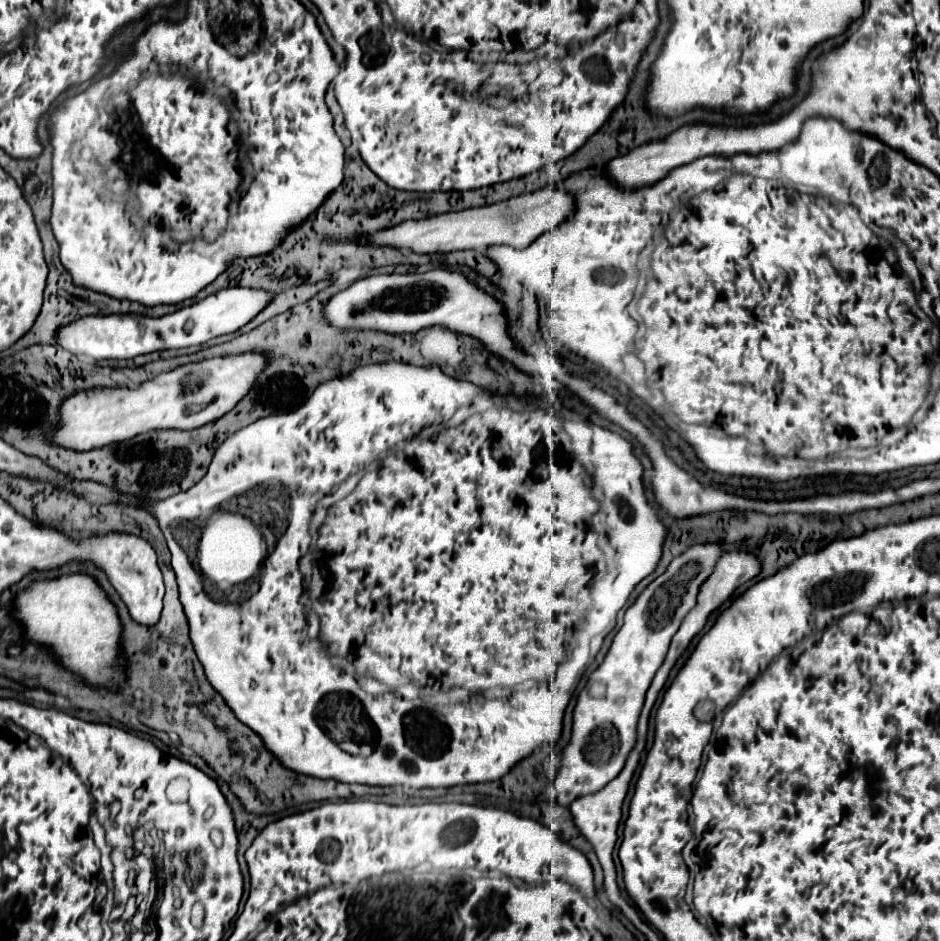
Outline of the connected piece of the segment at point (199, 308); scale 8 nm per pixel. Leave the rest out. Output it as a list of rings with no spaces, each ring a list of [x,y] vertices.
[[[227,288],[161,318],[147,318],[139,314],[85,316],[63,326],[57,338],[61,348],[73,354],[83,354],[91,360],[127,360],[157,350],[199,346],[215,336],[237,332],[249,324],[273,298],[273,292],[263,292],[261,288]]]

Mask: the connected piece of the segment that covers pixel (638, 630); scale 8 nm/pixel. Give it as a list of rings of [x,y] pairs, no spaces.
[[[695,544],[695,546],[687,548],[687,552],[677,556],[669,564],[667,572],[661,574],[659,578],[655,578],[641,592],[641,596],[635,600],[635,604],[625,612],[625,624],[613,638],[613,644],[611,644],[603,664],[589,676],[587,686],[581,690],[581,694],[577,698],[577,706],[573,712],[573,740],[567,744],[567,748],[559,756],[561,760],[559,760],[559,768],[557,768],[557,794],[561,796],[561,806],[569,806],[579,796],[599,792],[599,788],[605,788],[623,770],[623,764],[625,764],[631,748],[637,742],[637,720],[639,720],[639,712],[643,710],[645,692],[647,692],[655,672],[659,670],[659,666],[665,660],[673,634],[677,632],[677,628],[679,628],[681,620],[687,616],[687,612],[697,604],[699,588],[701,588],[703,580],[707,580],[707,576],[711,576],[721,554],[723,554],[723,548],[719,548],[719,544]]]

